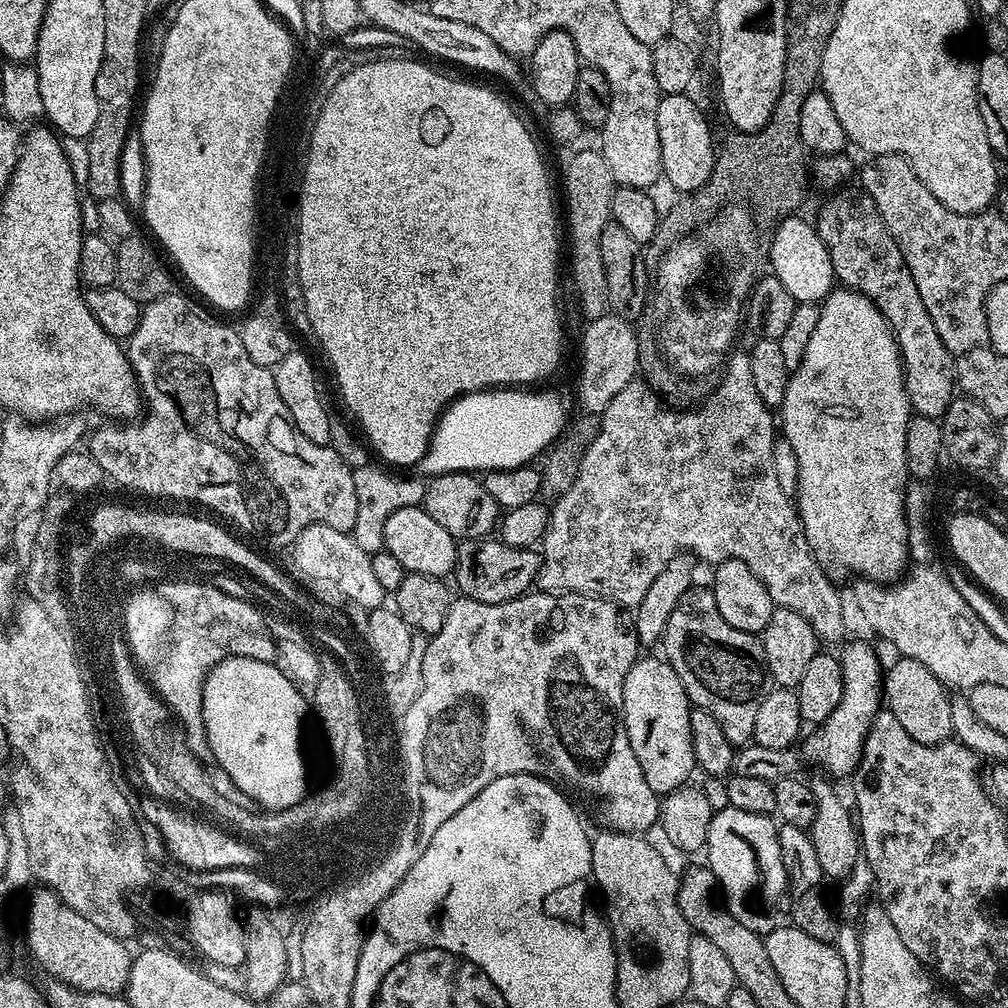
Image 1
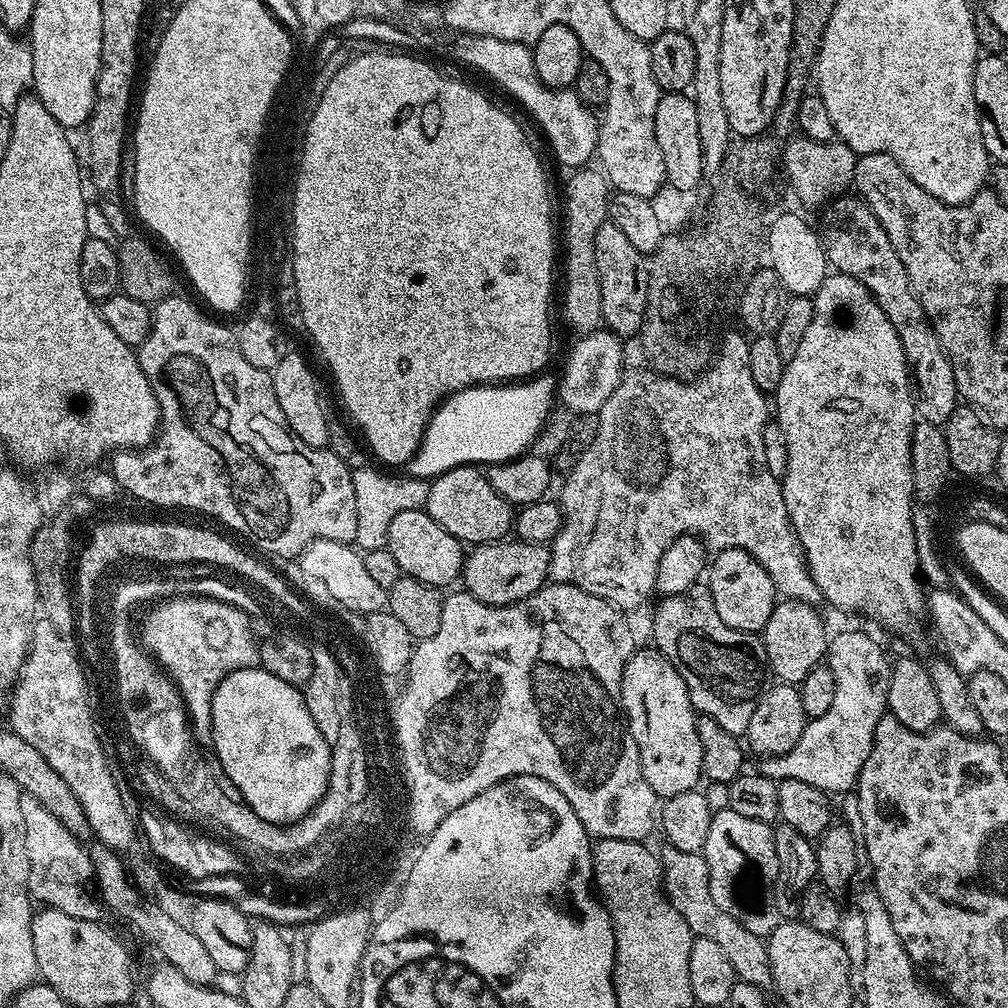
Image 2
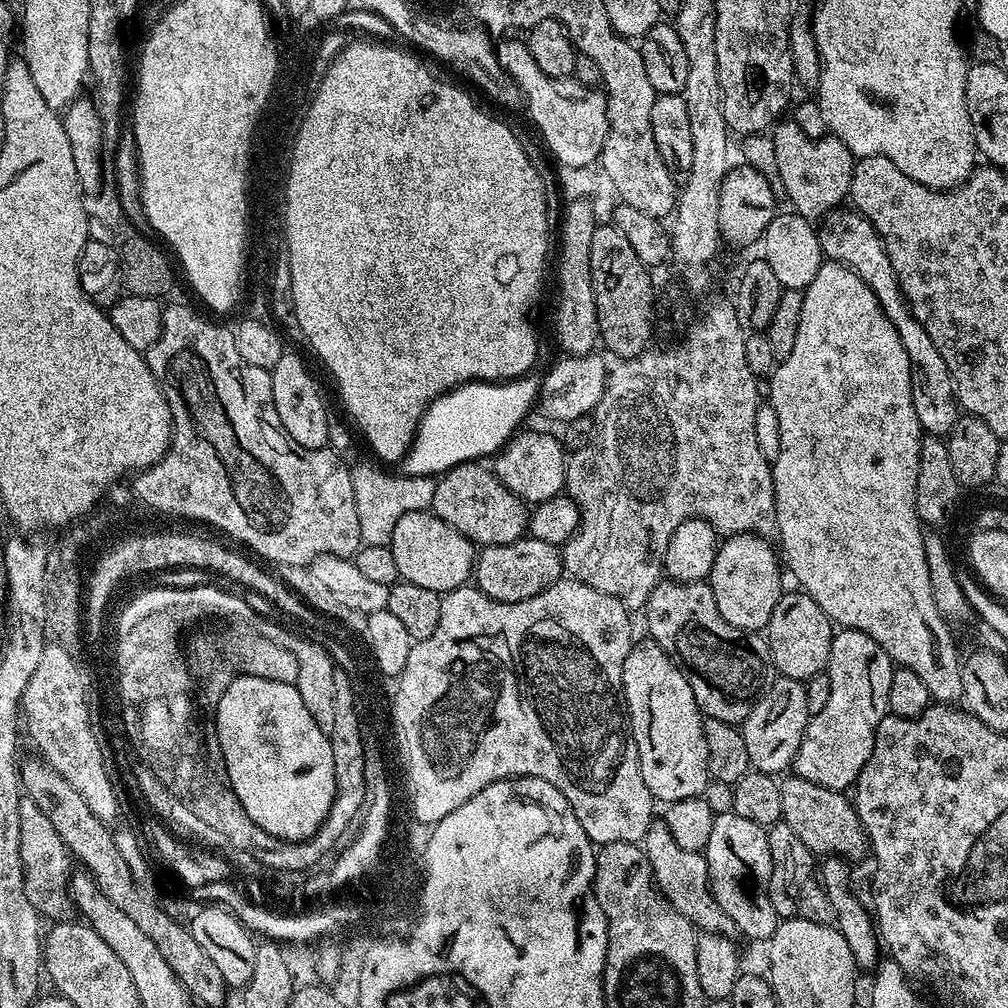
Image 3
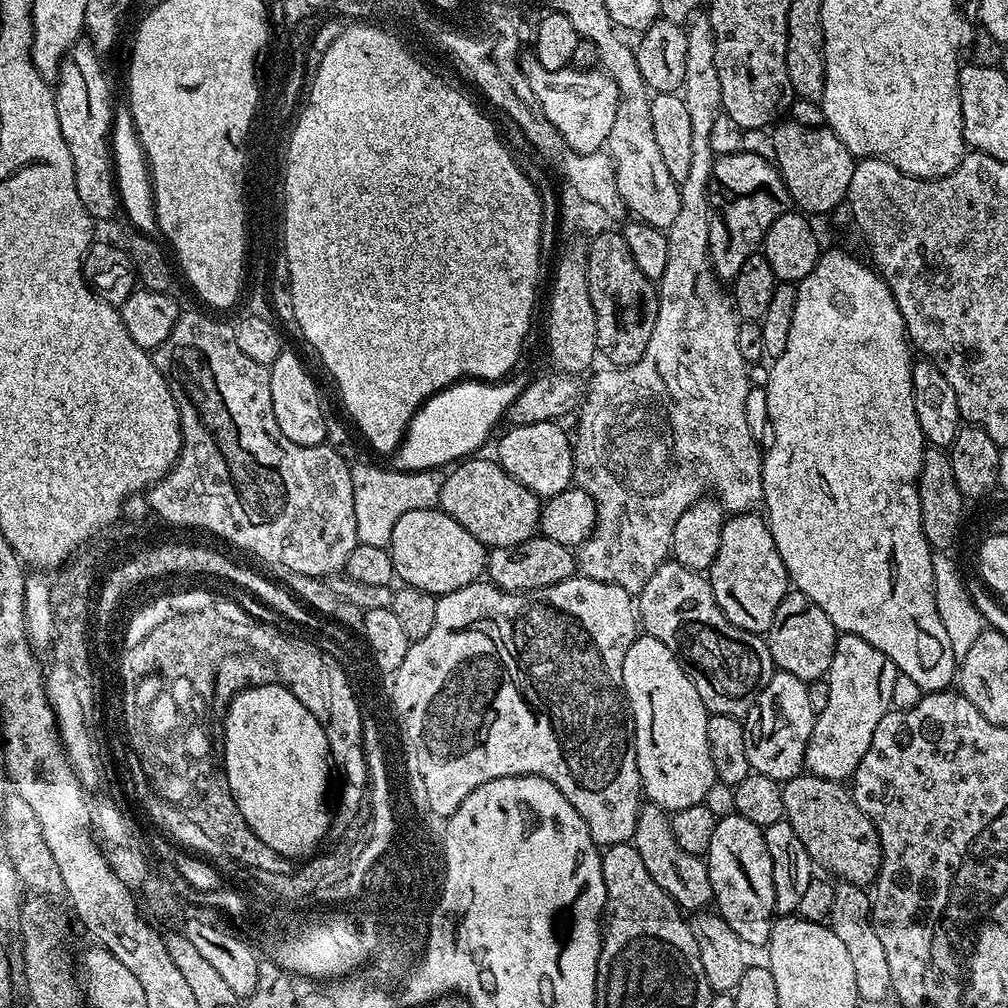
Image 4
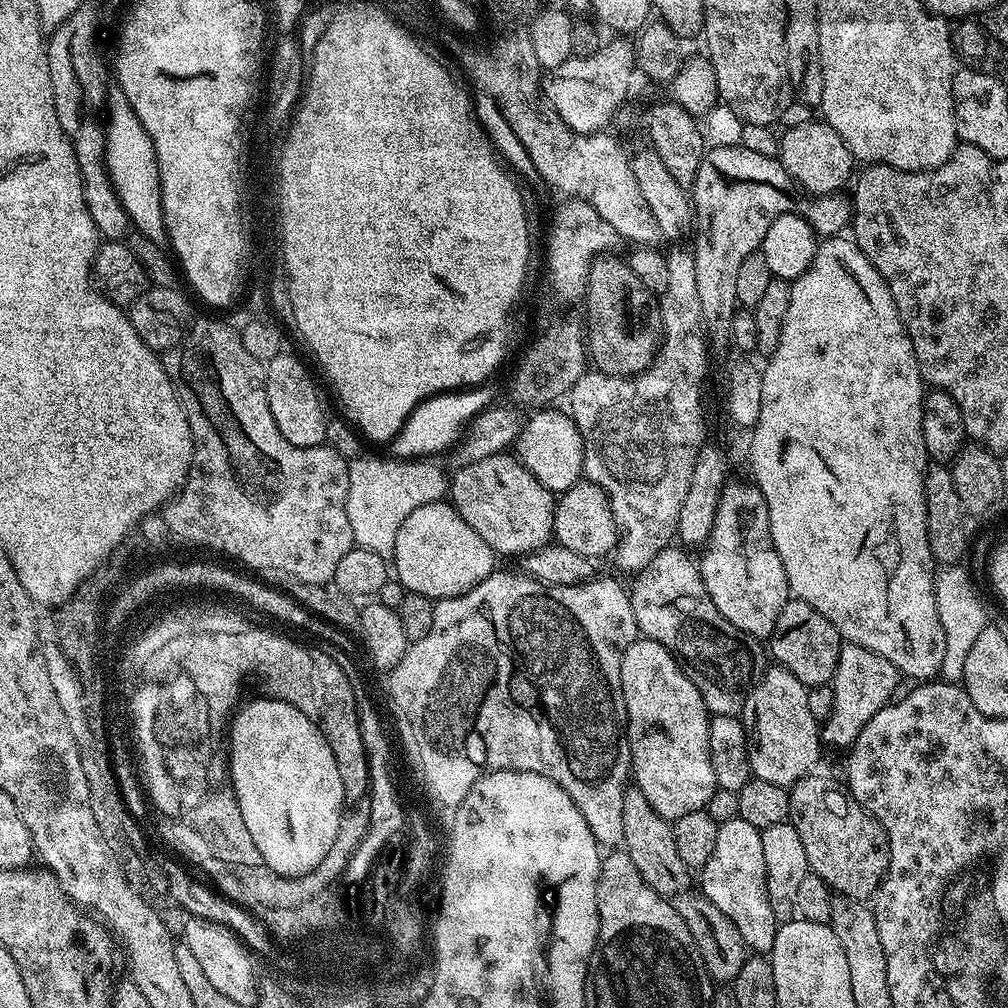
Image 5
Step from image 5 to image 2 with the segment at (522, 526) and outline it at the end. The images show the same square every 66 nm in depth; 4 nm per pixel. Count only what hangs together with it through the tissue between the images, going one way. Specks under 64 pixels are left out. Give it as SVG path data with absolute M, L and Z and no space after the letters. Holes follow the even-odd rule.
M462 464L450 470L446 470L440 476L429 483L428 497L424 503L423 511L427 512L446 534L454 534L454 538L465 546L475 546L478 544L491 544L494 540L505 539L514 528L514 508L508 503L494 486L490 486L487 475L479 467Z

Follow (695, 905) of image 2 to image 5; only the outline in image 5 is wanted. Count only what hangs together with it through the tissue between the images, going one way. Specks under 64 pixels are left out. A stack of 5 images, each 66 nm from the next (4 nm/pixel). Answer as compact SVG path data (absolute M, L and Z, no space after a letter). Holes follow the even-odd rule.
M629 786L622 798L622 830L623 851L630 854L634 866L638 866L638 874L646 878L646 882L658 895L675 898L693 887L693 869L688 868L678 855L678 845L674 843L674 830L670 821L662 818L662 814L658 814L658 810L646 802L646 794L642 794L642 790L635 786Z

